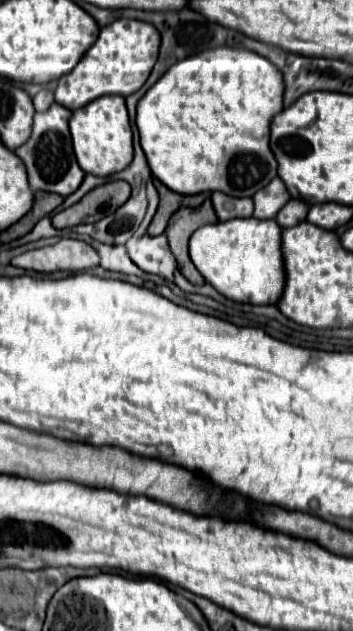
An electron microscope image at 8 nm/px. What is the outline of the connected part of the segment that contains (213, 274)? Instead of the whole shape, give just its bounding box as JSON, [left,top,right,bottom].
[190,219,282,305]

